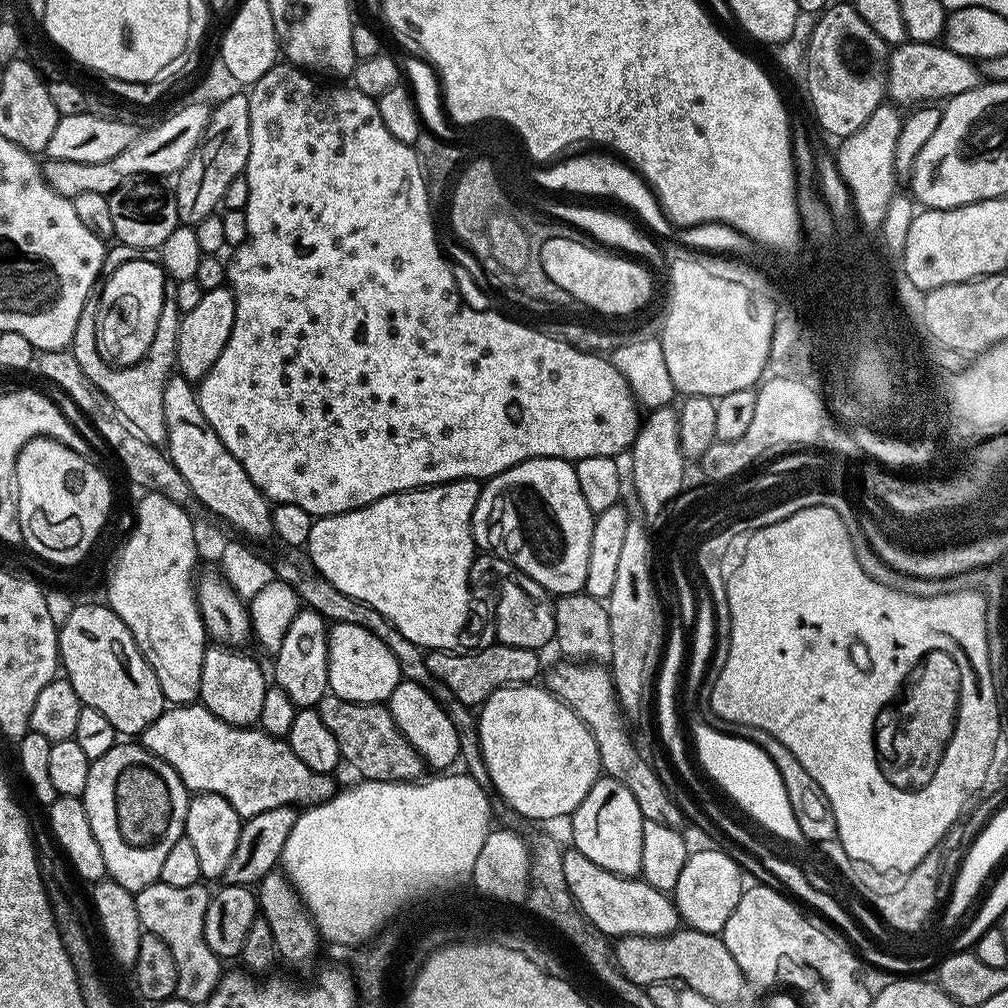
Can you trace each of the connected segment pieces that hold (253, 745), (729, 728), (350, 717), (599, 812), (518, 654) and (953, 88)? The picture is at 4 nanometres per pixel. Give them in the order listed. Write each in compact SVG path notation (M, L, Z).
M199 702L169 707L155 722L146 726L144 732L139 733L138 740L146 750L162 758L162 762L174 766L178 778L182 778L189 793L218 794L226 798L226 802L230 802L230 806L234 806L242 818L262 814L262 810L322 804L338 791L338 785L332 781L333 777L327 772L310 770L310 766L306 766L306 762L302 762L302 758L290 750L287 739L266 734L259 726L230 726L222 722L222 718L210 714L210 710L206 710Z
M719 718L713 719L711 726L722 734L740 736L742 739L749 740L754 746L760 747L769 755L771 762L777 767L778 774L781 775L786 794L789 795L790 806L793 807L794 818L798 822L799 829L802 830L805 841L813 840L819 845L826 842L827 839L836 839L836 820L832 817L822 786L818 786L818 782L814 782L814 778L810 778L810 774L803 768L802 762L798 762L798 758L794 758L794 754L790 754L790 750L786 750L786 746L782 746L782 742L778 742L778 738L766 734L766 730L758 730L758 726L742 726L738 722Z
M329 694L320 699L315 709L322 722L326 722L330 734L334 734L341 761L349 764L354 771L361 772L359 775L363 779L416 782L425 775L423 758L400 733L390 710L383 703L359 704Z
M601 775L590 786L590 794L582 798L575 812L570 817L572 823L572 844L575 851L586 854L594 866L610 870L619 876L640 876L642 866L642 826L645 818L634 802L634 794L614 778Z
M492 642L489 648L481 652L464 652L465 650L432 650L425 655L425 664L430 673L446 684L452 697L467 706L483 704L494 690L506 688L509 684L531 684L540 672L541 653L534 648L506 646Z
M905 42L898 44L891 49L888 58L887 95L900 106L905 106L904 104L920 106L925 102L940 102L945 98L962 94L966 90L974 90L980 83L982 83L982 76L973 61L954 54L939 43Z

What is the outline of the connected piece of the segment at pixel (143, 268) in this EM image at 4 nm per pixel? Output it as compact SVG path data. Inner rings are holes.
M135 259L132 262L124 262L118 266L110 276L105 277L98 292L98 314L95 318L96 337L99 338L99 353L105 361L113 367L124 367L137 364L149 349L157 332L158 318L161 317L162 306L165 304L165 286L168 277L158 262L149 262L145 259Z

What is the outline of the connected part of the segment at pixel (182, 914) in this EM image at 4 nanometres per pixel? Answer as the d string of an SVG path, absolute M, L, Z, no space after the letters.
M157 882L135 893L141 929L162 938L162 942L170 946L170 954L174 954L174 962L178 966L175 999L185 1000L193 1006L207 1005L222 975L221 957L216 956L210 946L206 946L204 923L210 892L204 887L203 883L194 886L166 886Z

